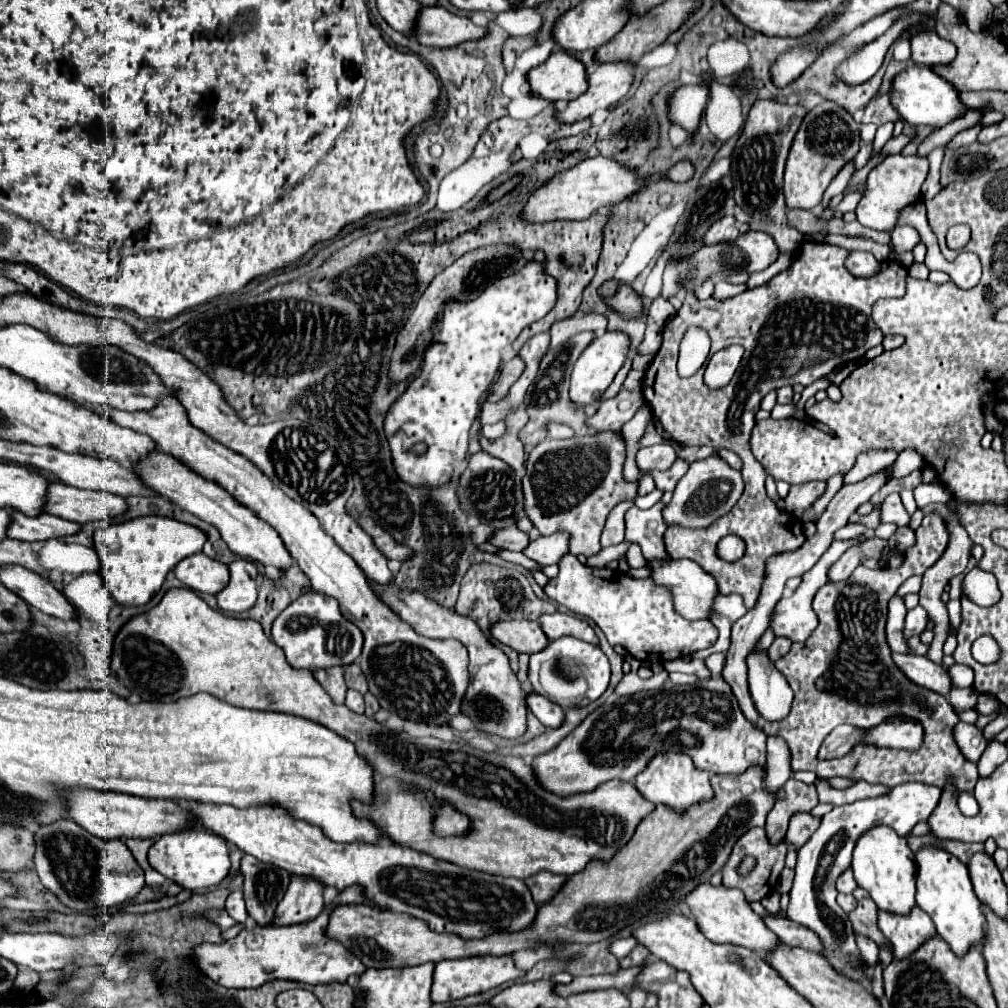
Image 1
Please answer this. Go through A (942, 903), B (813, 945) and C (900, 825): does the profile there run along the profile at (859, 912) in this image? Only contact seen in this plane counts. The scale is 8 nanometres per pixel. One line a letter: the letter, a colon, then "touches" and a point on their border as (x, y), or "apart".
A: apart
B: apart
C: touches (850, 922)

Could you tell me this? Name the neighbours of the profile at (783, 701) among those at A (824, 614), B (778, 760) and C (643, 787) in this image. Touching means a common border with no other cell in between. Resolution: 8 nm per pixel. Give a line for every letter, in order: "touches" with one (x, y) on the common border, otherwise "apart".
A: touches (792, 692)
B: apart
C: apart

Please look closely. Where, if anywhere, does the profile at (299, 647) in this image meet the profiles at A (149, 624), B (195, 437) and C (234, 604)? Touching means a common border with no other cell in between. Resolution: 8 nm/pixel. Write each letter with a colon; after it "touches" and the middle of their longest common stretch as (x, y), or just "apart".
A: touches (286, 659)
B: touches (345, 617)
C: apart

